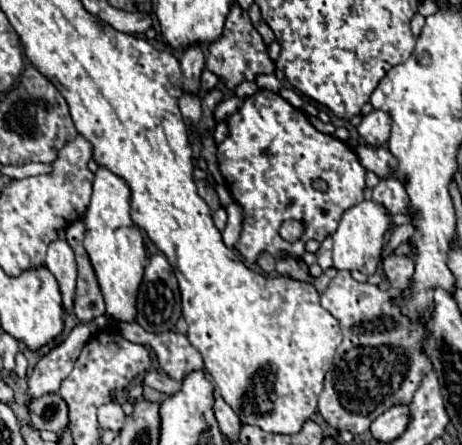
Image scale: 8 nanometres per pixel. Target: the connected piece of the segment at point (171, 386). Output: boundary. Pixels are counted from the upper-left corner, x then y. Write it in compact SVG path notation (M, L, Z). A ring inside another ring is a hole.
M151 370L151 372L145 374L143 384L149 386L149 388L155 388L155 390L167 394L167 396L169 396L169 394L177 394L177 390L181 390L181 382L169 378L169 376L163 376L163 374L155 372L155 370Z

